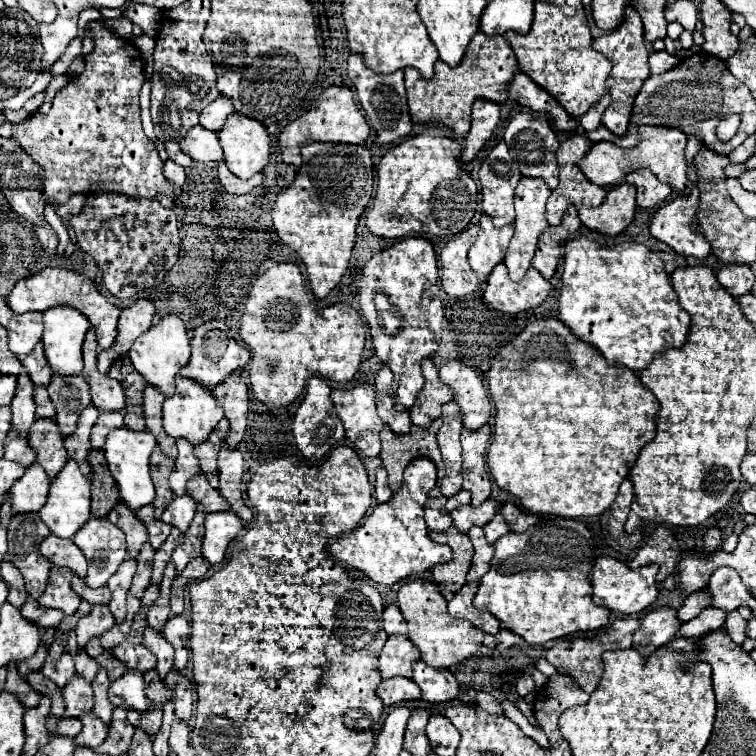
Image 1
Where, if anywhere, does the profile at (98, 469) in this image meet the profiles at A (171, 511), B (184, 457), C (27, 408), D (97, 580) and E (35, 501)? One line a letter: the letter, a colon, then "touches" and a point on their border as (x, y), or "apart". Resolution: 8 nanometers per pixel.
A: apart
B: apart
C: apart
D: touches (99, 516)
E: apart

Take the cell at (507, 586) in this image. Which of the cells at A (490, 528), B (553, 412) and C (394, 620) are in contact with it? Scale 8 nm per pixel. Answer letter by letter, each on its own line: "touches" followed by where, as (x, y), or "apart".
A: touches (501, 536)
B: touches (574, 518)
C: apart

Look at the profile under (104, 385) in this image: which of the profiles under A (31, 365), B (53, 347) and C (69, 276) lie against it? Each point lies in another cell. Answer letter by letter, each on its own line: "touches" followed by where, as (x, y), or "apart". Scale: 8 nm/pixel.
A: apart
B: touches (81, 350)
C: touches (96, 337)

